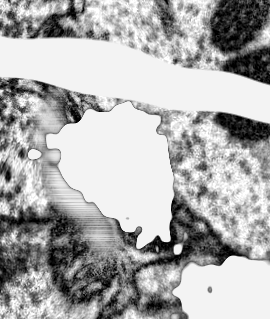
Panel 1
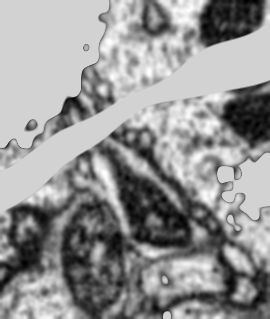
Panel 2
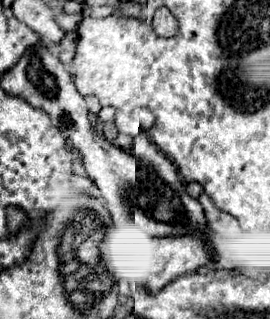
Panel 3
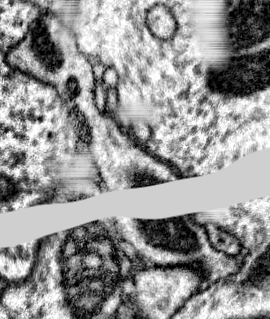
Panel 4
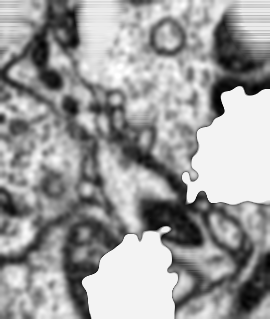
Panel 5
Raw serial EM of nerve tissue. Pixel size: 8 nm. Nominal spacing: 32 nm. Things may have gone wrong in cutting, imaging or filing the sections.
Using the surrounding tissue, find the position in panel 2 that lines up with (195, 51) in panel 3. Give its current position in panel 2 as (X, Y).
(185, 47)

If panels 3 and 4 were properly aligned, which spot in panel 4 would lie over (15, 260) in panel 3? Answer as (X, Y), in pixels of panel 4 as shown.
(19, 273)

